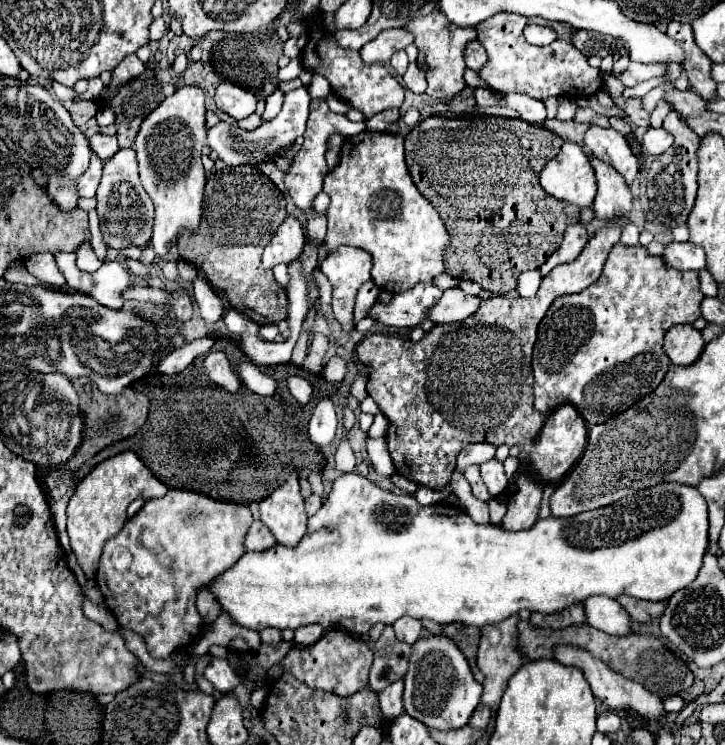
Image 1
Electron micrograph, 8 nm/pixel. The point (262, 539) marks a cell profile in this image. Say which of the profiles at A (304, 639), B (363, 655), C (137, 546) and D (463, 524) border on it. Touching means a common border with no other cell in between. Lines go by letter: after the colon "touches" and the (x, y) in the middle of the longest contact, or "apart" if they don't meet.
A: apart
B: apart
C: touches (245, 536)
D: touches (262, 551)

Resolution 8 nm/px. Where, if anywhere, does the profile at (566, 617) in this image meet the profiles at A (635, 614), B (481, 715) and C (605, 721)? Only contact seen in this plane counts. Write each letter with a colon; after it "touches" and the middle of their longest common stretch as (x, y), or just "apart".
A: apart
B: apart
C: apart

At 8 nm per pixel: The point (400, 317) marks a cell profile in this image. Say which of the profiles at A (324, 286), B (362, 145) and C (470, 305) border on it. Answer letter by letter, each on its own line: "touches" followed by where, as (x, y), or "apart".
A: apart
B: touches (413, 286)
C: touches (434, 304)

